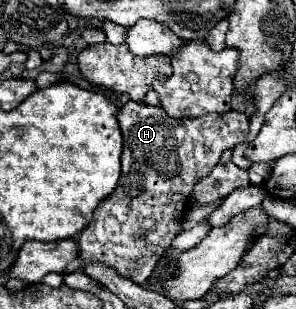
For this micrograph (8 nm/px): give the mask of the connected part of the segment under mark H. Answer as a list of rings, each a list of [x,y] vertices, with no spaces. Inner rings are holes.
[[[139,102],[121,106],[117,118],[123,132],[119,184],[109,198],[99,202],[89,226],[79,234],[79,258],[67,265],[65,273],[97,260],[113,266],[125,278],[143,284],[177,236],[193,184],[213,170],[225,150],[245,142],[249,118],[243,112],[229,110],[225,114],[175,120],[161,106]]]

